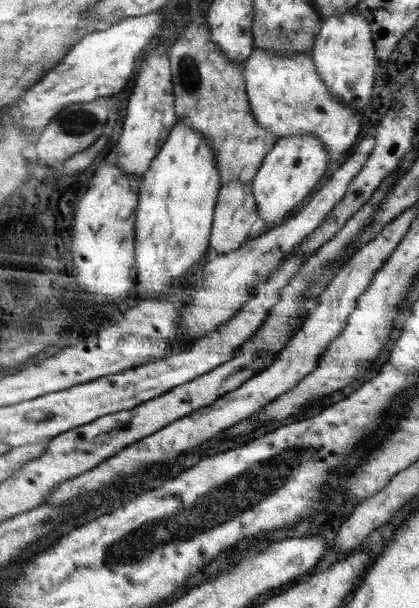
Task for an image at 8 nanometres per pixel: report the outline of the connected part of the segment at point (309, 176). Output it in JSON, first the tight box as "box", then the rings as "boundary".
{"box":[252,134,330,224],"boundary":[[[292,134],[277,139],[272,150],[264,157],[252,182],[252,192],[258,208],[258,218],[264,224],[274,224],[286,220],[286,216],[312,192],[326,172],[330,156],[322,142],[312,134]]]}

